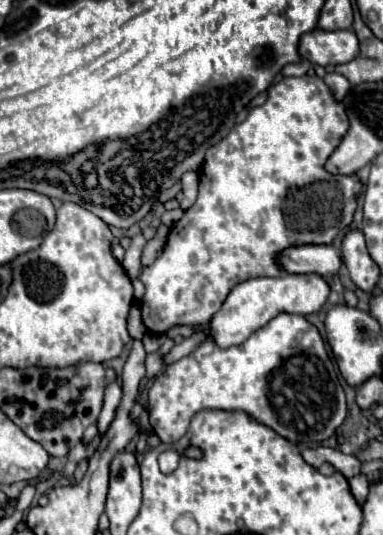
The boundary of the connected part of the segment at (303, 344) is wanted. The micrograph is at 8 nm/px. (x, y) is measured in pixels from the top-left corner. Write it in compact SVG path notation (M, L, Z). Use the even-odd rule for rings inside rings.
M289 313L277 315L237 347L219 349L211 339L205 339L191 355L175 361L173 365L167 365L165 371L157 375L149 387L149 419L153 431L163 443L179 441L179 437L187 433L191 417L205 409L243 411L293 445L305 443L305 447L319 445L325 439L333 437L347 413L343 387L317 327L311 325L305 317Z

